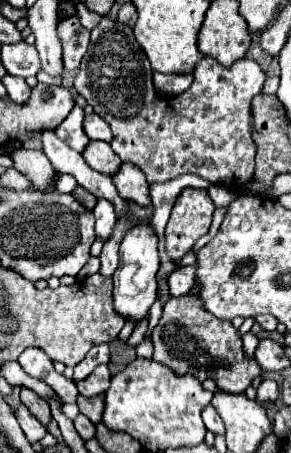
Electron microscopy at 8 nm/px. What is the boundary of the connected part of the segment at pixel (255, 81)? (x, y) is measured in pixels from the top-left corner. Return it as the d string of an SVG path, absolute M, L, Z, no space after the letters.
M103 16L91 30L91 42L75 78L75 88L111 126L111 148L123 162L139 166L149 184L167 182L181 174L197 174L227 188L243 188L253 180L257 148L251 138L251 102L257 94L263 94L267 78L255 60L241 58L225 68L213 58L203 58L195 66L191 88L181 96L141 104L139 72L151 68L151 64L133 30Z

